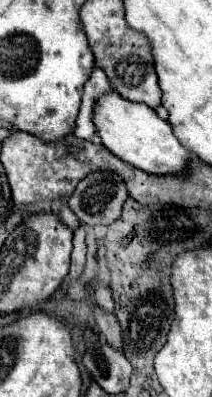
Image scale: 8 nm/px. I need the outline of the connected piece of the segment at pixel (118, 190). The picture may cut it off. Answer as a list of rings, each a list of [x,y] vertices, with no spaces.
[[[97,170],[97,172],[91,172],[89,176],[85,176],[77,184],[75,192],[71,194],[71,210],[77,214],[79,222],[83,222],[87,226],[109,226],[111,222],[115,222],[121,216],[121,208],[127,198],[129,198],[129,192],[119,174],[115,174],[111,170]]]

